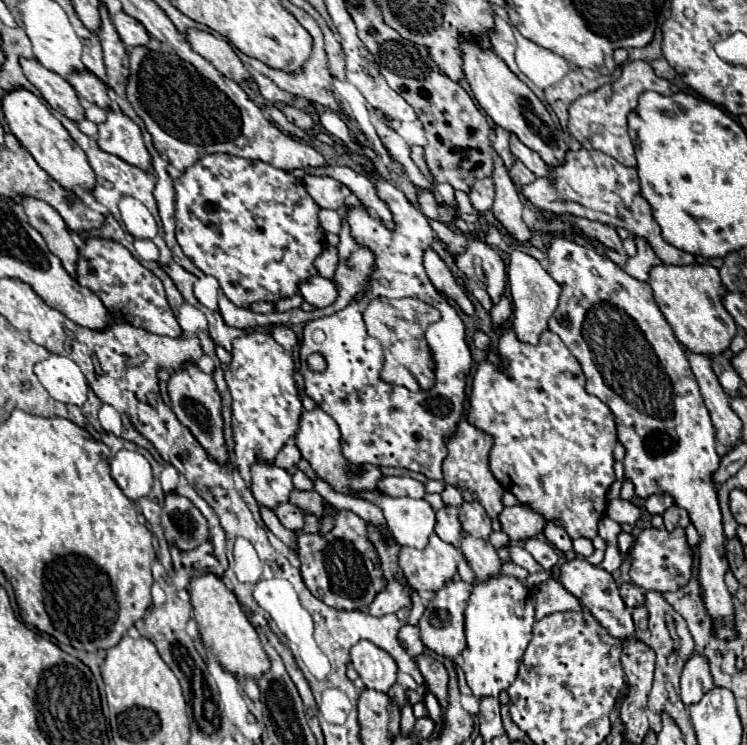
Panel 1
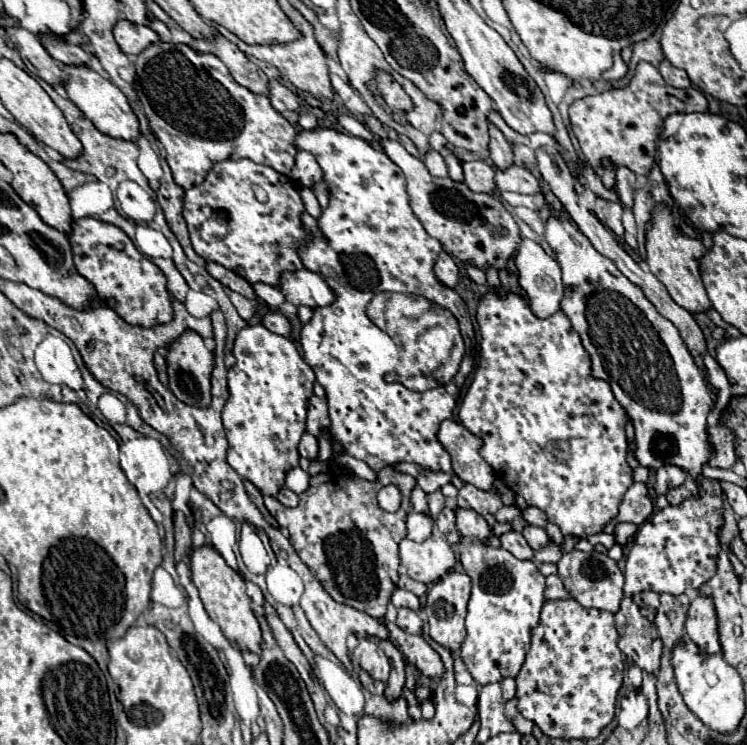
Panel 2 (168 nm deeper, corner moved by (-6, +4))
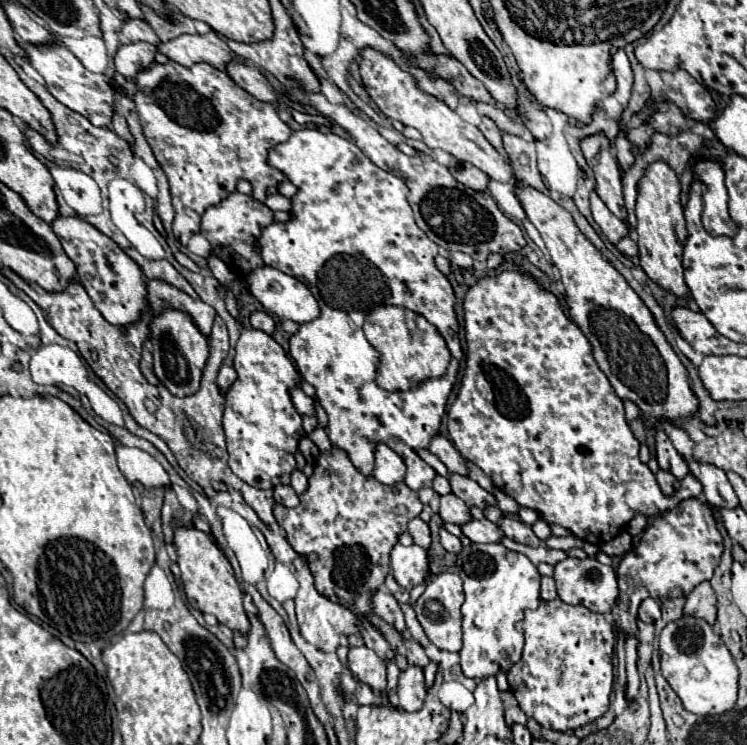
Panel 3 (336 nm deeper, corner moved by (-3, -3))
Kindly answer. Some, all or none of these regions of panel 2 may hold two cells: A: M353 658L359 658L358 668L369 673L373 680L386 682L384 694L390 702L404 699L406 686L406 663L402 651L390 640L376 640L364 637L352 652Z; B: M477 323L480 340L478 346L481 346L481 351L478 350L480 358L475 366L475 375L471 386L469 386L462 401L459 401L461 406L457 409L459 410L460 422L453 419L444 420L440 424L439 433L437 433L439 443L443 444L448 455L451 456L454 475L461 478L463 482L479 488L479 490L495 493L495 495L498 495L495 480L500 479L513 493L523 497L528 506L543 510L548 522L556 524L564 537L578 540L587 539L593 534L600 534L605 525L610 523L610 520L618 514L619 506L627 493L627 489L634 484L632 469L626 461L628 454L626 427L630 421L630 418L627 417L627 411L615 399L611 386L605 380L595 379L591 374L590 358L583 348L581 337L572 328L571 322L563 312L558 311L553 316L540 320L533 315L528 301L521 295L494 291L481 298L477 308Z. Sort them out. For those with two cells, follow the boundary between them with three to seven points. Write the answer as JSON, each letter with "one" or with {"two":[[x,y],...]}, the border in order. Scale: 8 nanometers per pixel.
{"A":{"two":[[379,640],[378,645],[383,650],[389,664],[389,676],[386,683]]},"B":{"two":[[460,422],[482,441],[480,453],[493,470],[496,478]]}}

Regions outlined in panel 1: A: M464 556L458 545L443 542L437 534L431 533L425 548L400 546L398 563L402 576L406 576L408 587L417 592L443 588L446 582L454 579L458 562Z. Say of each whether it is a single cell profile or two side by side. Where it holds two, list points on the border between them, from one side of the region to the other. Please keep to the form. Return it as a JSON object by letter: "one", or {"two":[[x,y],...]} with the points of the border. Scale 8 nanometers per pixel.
{"A":"one"}

